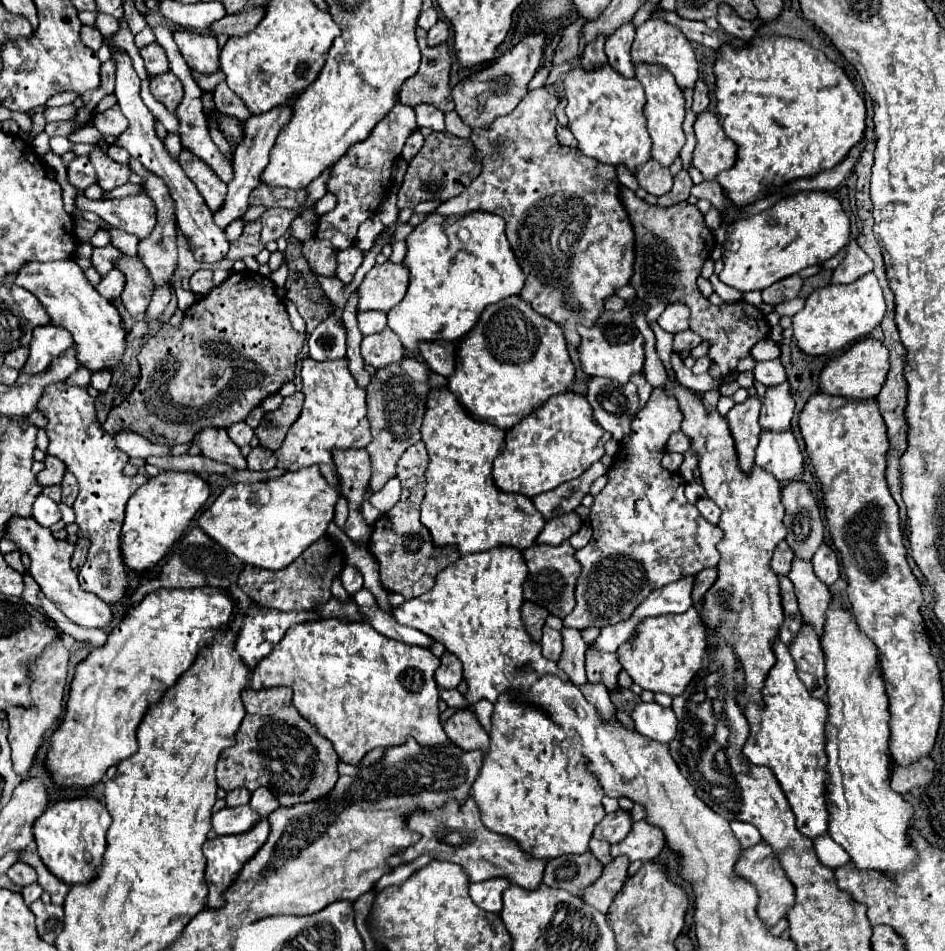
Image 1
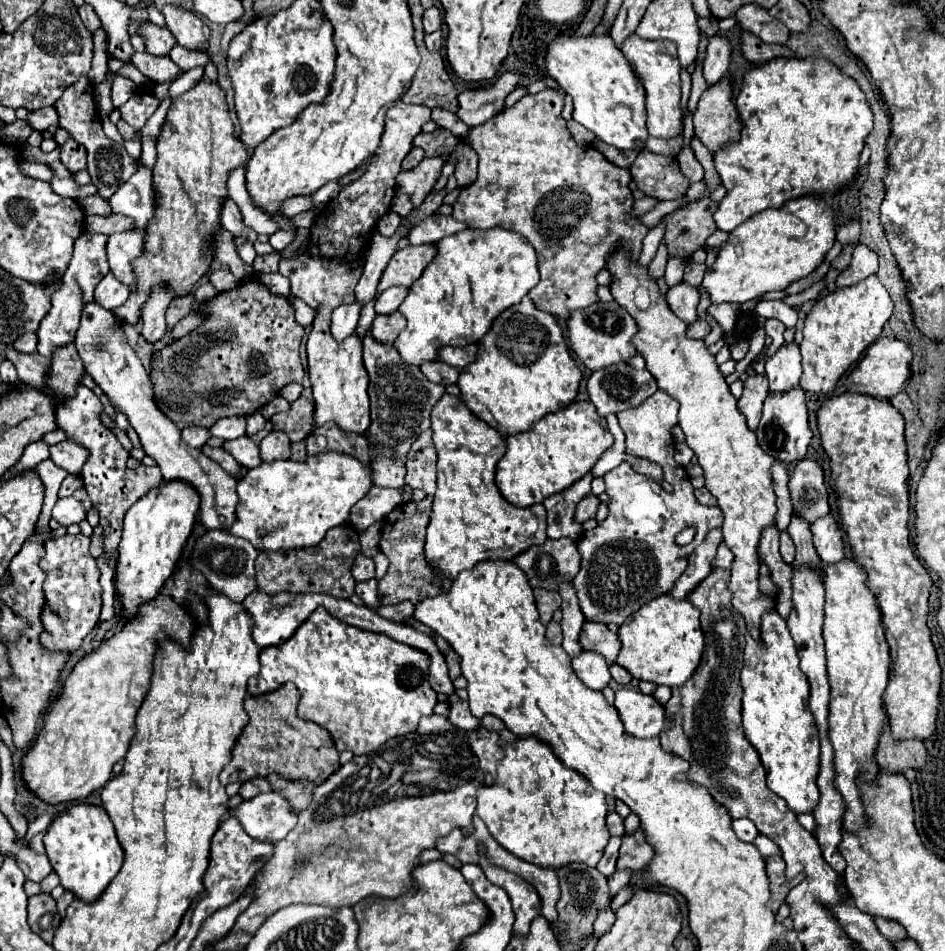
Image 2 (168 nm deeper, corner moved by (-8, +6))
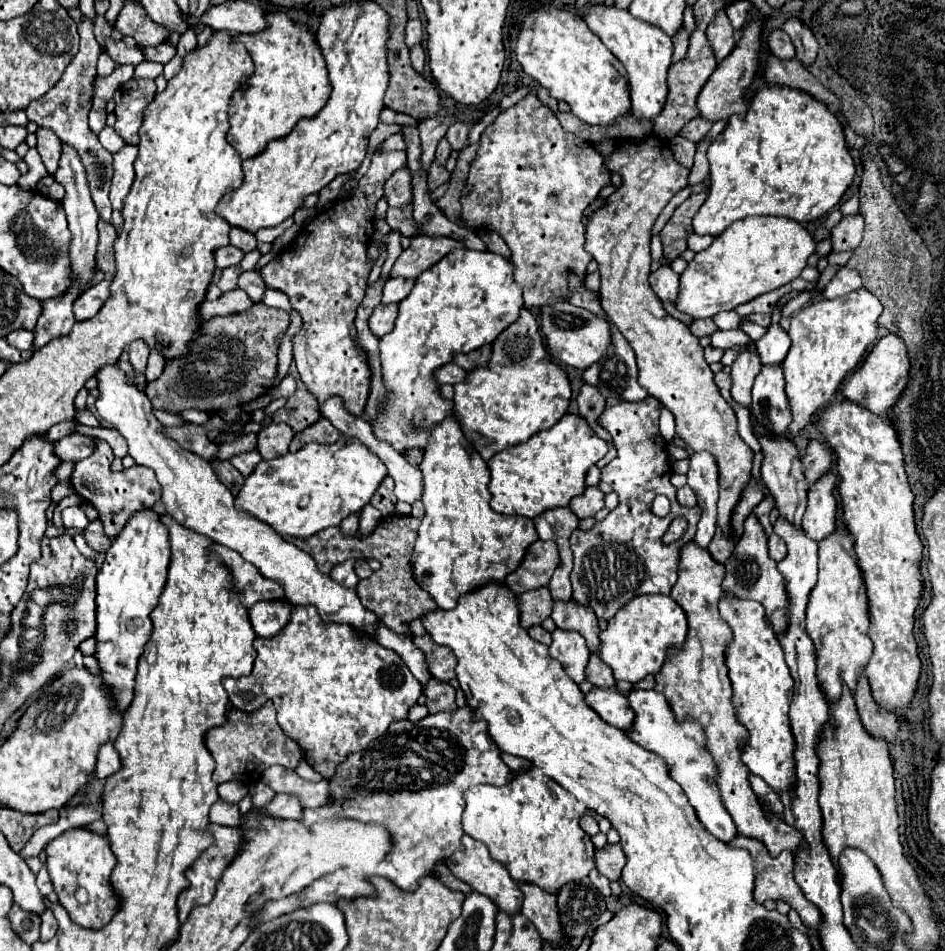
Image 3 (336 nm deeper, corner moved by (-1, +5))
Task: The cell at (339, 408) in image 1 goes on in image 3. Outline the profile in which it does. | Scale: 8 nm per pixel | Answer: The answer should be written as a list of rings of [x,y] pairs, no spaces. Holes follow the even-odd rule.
[[[405,151],[375,153],[369,171],[359,179],[355,191],[319,211],[299,231],[295,241],[261,269],[265,283],[283,291],[291,299],[291,307],[303,317],[303,329],[293,339],[293,359],[301,381],[317,397],[319,405],[329,397],[341,397],[345,409],[355,417],[363,415],[371,377],[365,353],[353,337],[355,311],[363,301],[371,273],[371,261],[367,261],[365,249],[371,239],[375,203],[383,197],[383,183],[393,171],[405,167],[405,163]]]

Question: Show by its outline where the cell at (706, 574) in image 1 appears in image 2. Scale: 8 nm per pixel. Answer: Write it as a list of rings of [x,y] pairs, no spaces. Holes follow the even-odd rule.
[[[720,544],[718,554],[716,554],[716,560],[714,560],[714,566],[718,566],[718,568],[730,568],[732,558],[734,558],[734,556],[732,556],[730,548],[728,548],[726,544]]]

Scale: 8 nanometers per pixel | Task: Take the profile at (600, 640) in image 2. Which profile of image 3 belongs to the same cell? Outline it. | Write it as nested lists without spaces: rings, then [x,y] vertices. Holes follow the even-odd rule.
[[[555,601],[555,603],[553,603],[551,619],[555,621],[555,625],[557,625],[559,629],[581,633],[581,635],[585,637],[591,653],[597,653],[597,649],[601,647],[599,621],[597,621],[595,613],[593,613],[589,607],[579,605],[579,603],[575,603],[575,601],[569,601],[569,603]]]

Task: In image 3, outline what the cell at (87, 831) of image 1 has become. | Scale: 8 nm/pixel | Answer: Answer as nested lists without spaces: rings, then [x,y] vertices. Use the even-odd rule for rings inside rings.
[[[75,827],[49,841],[45,847],[45,867],[49,871],[59,903],[67,909],[73,921],[81,927],[103,927],[117,911],[117,897],[109,885],[109,875],[115,867],[115,855],[109,841],[85,827]]]

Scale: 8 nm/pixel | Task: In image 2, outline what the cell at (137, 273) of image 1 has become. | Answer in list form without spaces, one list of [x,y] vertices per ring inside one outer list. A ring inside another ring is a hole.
[[[132,230],[132,232],[120,232],[120,234],[110,234],[108,238],[108,264],[110,264],[110,272],[124,284],[130,286],[132,290],[132,284],[136,280],[136,276],[132,276],[132,266],[130,262],[140,256],[140,244],[144,244],[144,236],[140,230]]]

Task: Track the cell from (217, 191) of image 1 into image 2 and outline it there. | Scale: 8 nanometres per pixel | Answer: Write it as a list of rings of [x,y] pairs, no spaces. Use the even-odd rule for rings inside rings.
[[[228,200],[228,204],[224,204],[224,212],[222,212],[222,226],[232,232],[236,238],[246,238],[250,242],[256,242],[258,234],[252,228],[246,228],[242,222],[242,214],[236,206],[234,200]]]

